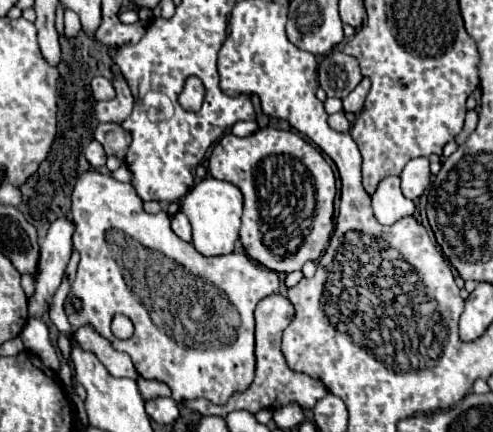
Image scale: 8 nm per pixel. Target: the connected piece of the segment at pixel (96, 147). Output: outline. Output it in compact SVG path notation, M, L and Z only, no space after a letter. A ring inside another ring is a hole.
M95 139L87 145L85 157L87 157L87 161L91 163L91 167L95 167L95 169L103 167L105 161L107 161L107 155L105 155L105 151L103 151L103 145L101 145L99 141L95 141Z

